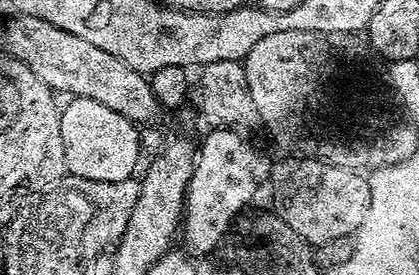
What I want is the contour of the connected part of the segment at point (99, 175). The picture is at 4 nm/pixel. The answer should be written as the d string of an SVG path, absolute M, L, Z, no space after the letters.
M83 105L71 117L71 122L63 129L64 167L66 176L81 183L124 185L139 172L144 160L141 157L141 133L144 126L135 122L134 116L117 111L109 111L104 105Z

